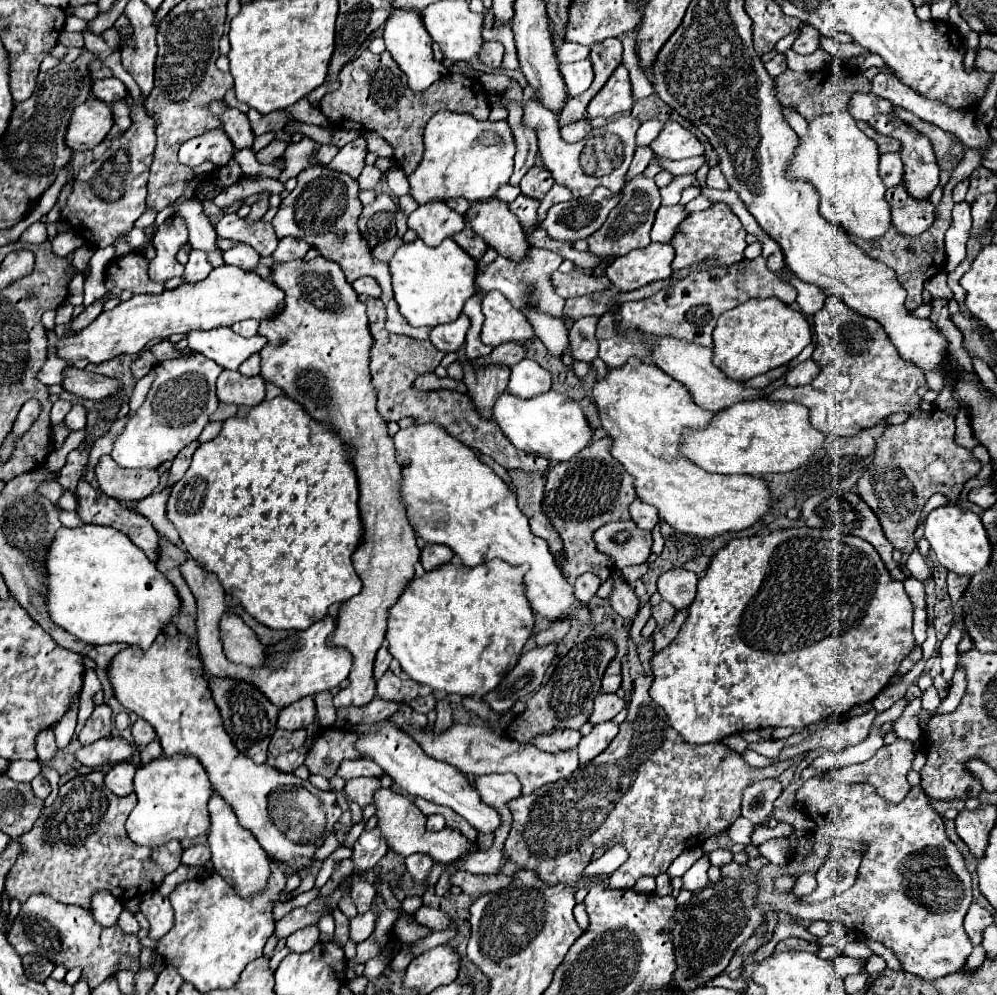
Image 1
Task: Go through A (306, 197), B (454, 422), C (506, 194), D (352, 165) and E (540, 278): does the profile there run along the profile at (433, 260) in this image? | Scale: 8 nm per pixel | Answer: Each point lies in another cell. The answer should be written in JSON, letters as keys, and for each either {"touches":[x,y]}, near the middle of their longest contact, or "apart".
{"A":{"touches":[398,307]},"B":{"touches":[436,347]},"C":"apart","D":"apart","E":{"touches":[475,278]}}

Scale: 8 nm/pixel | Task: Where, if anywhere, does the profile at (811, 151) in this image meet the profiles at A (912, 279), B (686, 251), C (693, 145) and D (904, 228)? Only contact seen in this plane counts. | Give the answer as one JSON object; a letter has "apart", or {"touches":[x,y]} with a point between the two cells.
{"A":{"touches":[875,239]},"B":"apart","C":"apart","D":{"touches":[889,205]}}

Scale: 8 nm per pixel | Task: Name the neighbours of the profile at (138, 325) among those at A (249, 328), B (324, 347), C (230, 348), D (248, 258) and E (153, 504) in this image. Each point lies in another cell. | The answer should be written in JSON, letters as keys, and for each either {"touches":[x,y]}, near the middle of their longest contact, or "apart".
{"A":{"touches":[246,319]},"B":{"touches":[283,302]},"C":{"touches":[208,329]},"D":{"touches":[238,267]},"E":"apart"}

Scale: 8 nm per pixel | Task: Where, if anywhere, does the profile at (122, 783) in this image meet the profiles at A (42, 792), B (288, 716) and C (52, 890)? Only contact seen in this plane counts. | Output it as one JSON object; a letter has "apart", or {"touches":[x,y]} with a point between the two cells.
{"A":"apart","B":"apart","C":{"touches":[112,791]}}

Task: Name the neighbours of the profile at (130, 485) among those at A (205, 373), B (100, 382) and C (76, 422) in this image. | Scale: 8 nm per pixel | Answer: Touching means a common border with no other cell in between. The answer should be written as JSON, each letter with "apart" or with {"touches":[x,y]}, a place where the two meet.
{"A":{"touches":[129,468]},"B":"apart","C":"apart"}

